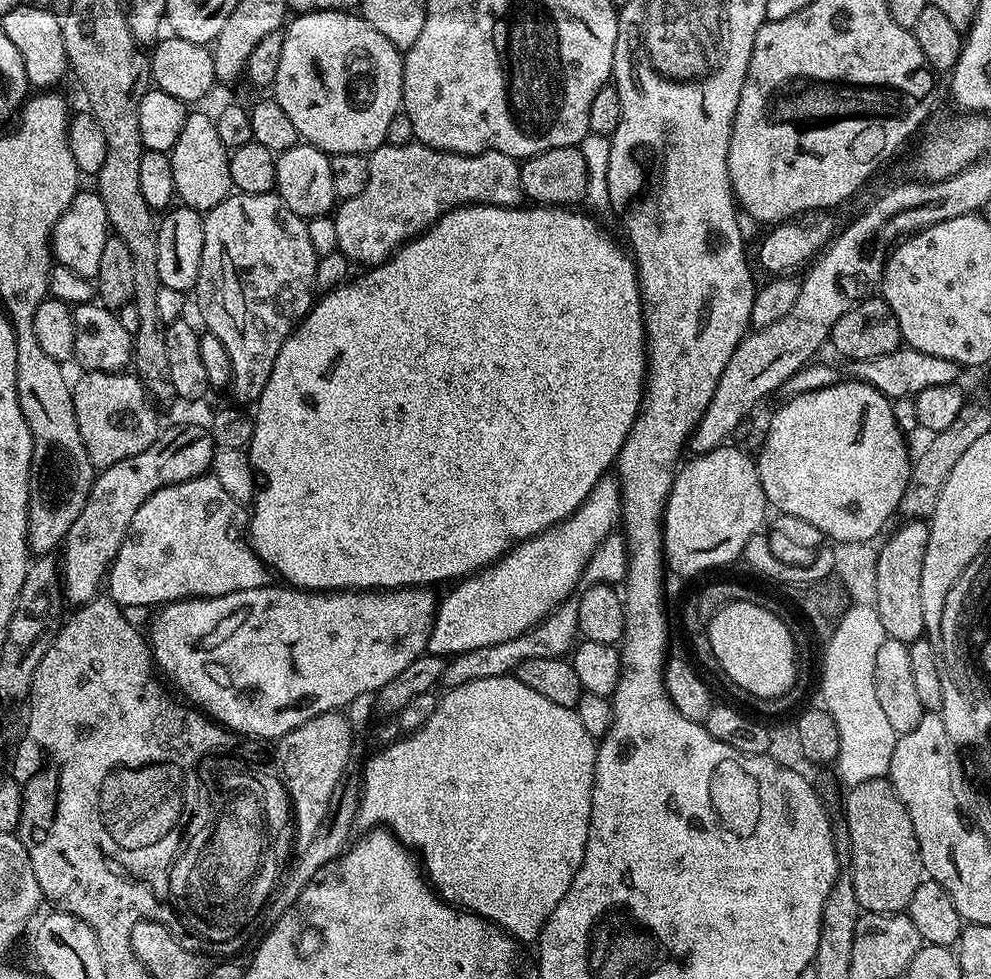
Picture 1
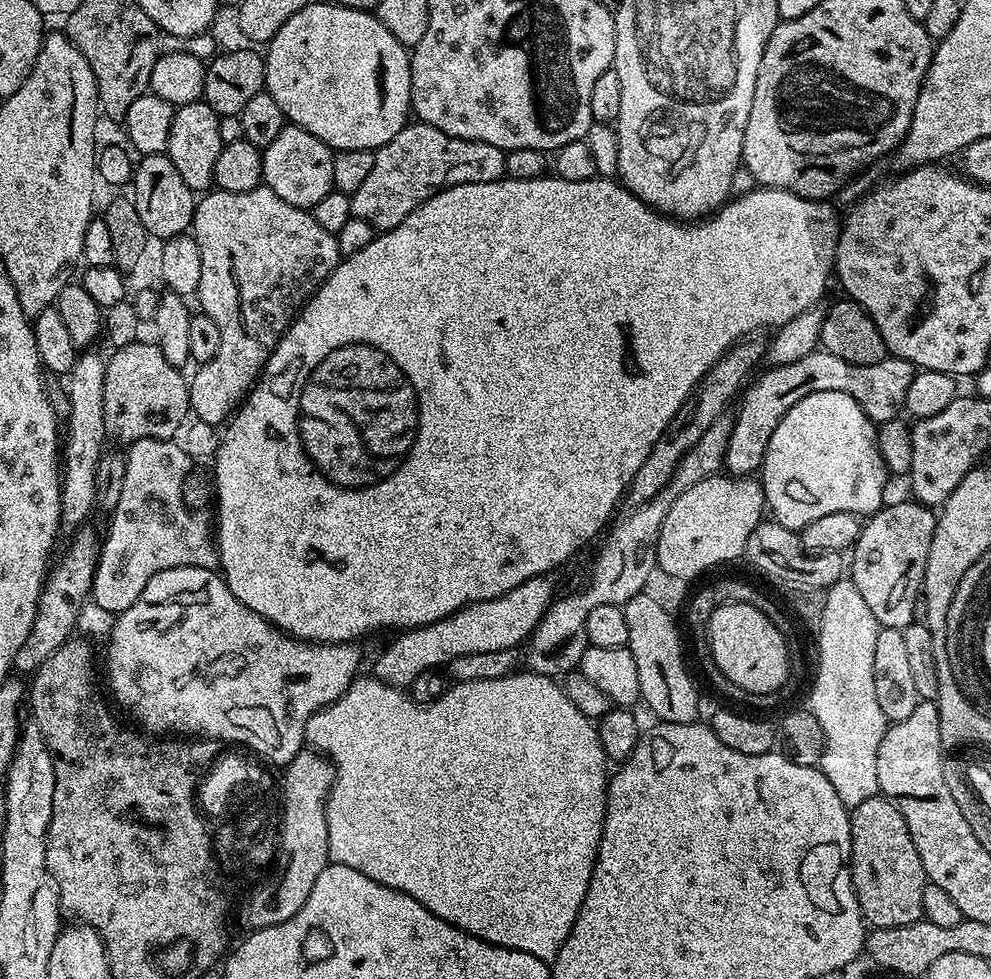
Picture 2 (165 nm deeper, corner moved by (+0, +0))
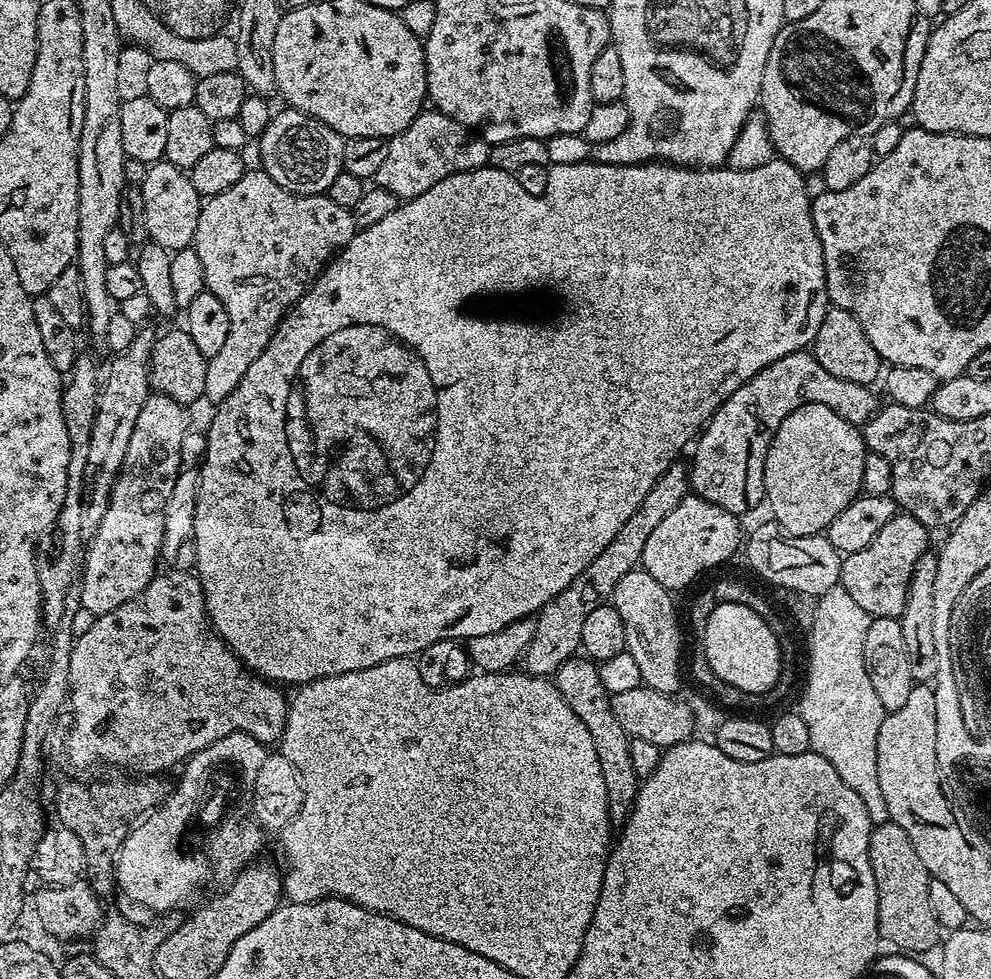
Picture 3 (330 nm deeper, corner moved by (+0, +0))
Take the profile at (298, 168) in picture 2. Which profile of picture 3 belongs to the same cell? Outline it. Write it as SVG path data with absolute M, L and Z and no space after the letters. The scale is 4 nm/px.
M285 107L284 112L277 111L266 130L258 137L262 170L278 186L290 190L299 196L319 196L327 193L330 182L344 171L342 150L345 137L340 136L330 126L310 118L297 108Z

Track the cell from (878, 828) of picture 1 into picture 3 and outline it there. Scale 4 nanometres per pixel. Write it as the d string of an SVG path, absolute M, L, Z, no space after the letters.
M885 822L873 827L870 834L870 870L874 870L874 882L878 886L878 930L881 941L891 946L897 953L922 954L932 947L935 949L942 940L940 923L934 918L934 910L930 910L930 886L926 866L922 866L922 858L914 854L914 842L906 835L902 826Z

